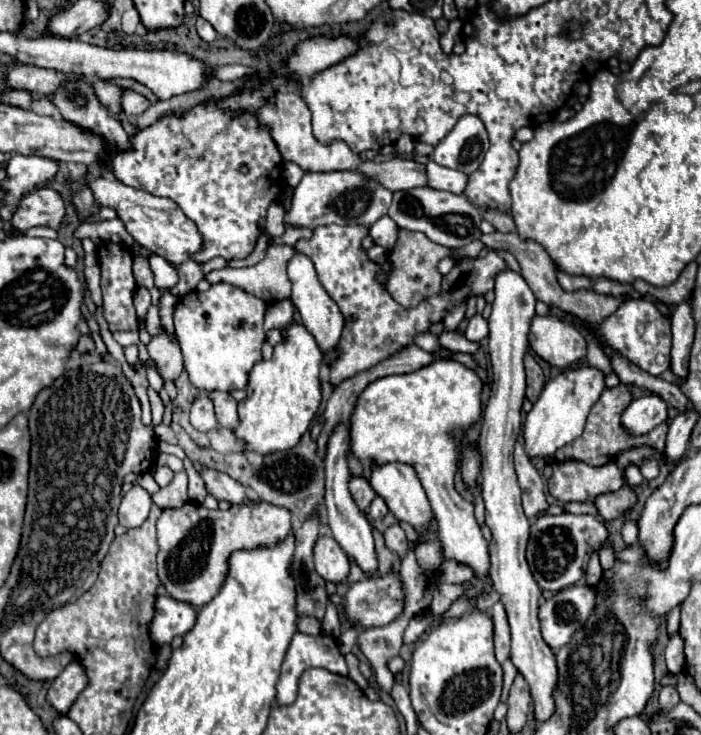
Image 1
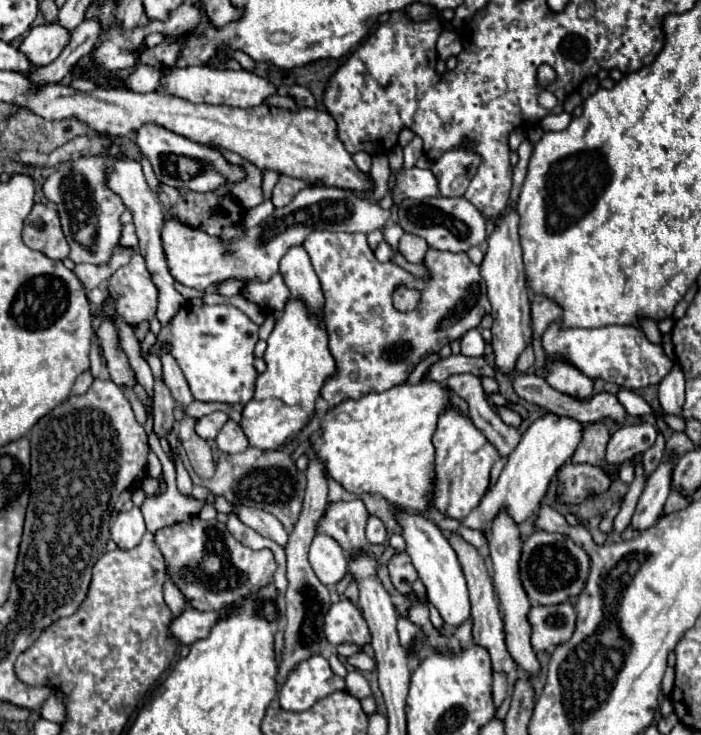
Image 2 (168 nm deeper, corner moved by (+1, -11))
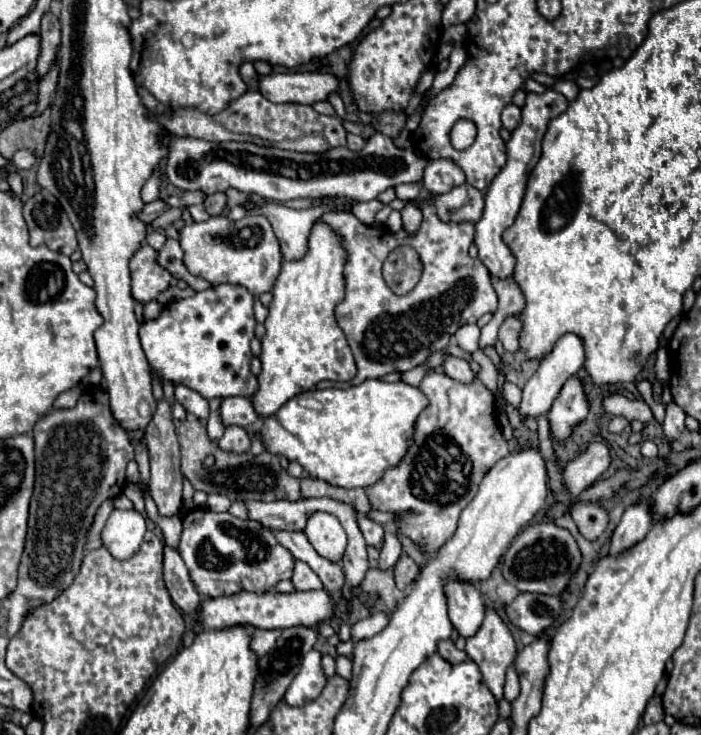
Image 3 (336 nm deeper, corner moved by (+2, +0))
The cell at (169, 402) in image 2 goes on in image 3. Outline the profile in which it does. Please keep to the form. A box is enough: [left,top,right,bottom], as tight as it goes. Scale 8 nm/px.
[146,400,182,516]

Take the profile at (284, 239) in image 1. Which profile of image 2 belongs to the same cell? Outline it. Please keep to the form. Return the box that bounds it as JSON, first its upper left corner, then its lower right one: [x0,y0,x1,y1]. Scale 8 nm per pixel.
[219,279,243,295]

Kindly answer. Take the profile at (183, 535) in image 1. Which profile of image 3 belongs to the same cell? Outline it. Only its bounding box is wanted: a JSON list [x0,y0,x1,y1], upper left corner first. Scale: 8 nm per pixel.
[180,508,294,598]

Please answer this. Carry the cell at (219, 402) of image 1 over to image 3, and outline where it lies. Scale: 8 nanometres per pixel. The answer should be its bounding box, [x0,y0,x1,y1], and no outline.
[218,426,250,452]

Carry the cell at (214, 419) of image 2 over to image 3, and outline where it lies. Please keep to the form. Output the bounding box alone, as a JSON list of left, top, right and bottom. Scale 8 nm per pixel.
[220,398,260,428]

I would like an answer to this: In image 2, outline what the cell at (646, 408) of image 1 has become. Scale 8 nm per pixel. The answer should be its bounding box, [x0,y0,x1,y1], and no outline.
[607,423,657,463]

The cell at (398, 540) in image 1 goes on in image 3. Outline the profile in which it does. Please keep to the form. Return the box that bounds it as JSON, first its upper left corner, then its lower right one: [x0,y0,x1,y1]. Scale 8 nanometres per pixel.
[394,556,420,590]

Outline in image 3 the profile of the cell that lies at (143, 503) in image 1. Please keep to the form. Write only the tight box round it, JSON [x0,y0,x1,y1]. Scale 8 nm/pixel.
[102,510,146,560]

